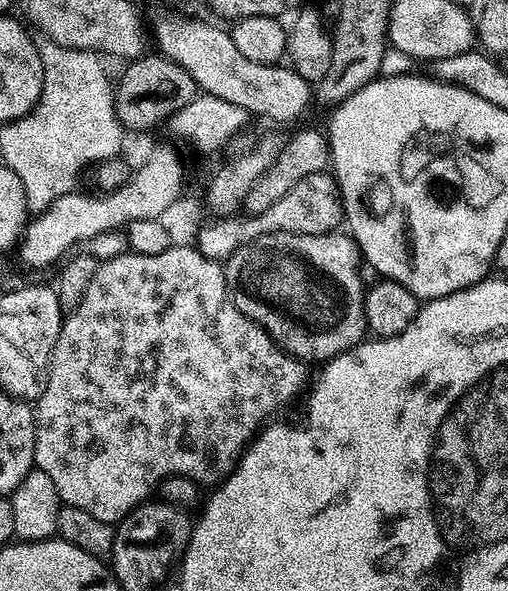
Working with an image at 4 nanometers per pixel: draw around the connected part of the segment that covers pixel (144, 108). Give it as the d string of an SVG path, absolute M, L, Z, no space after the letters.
M141 55L135 57L125 67L122 78L117 78L116 88L114 89L114 110L118 116L118 121L123 130L130 129L150 129L153 125L169 122L170 117L180 107L192 103L195 97L199 96L198 85L172 59L161 55Z

